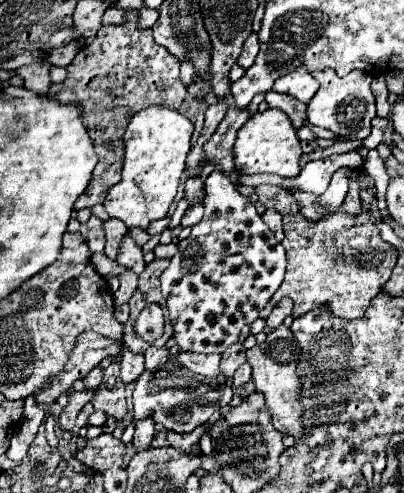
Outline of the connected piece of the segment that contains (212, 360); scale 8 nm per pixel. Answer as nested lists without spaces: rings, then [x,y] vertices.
[[[180,352],[174,356],[174,360],[178,360],[184,368],[202,374],[202,376],[218,376],[220,374],[220,354],[194,354],[194,352]]]

